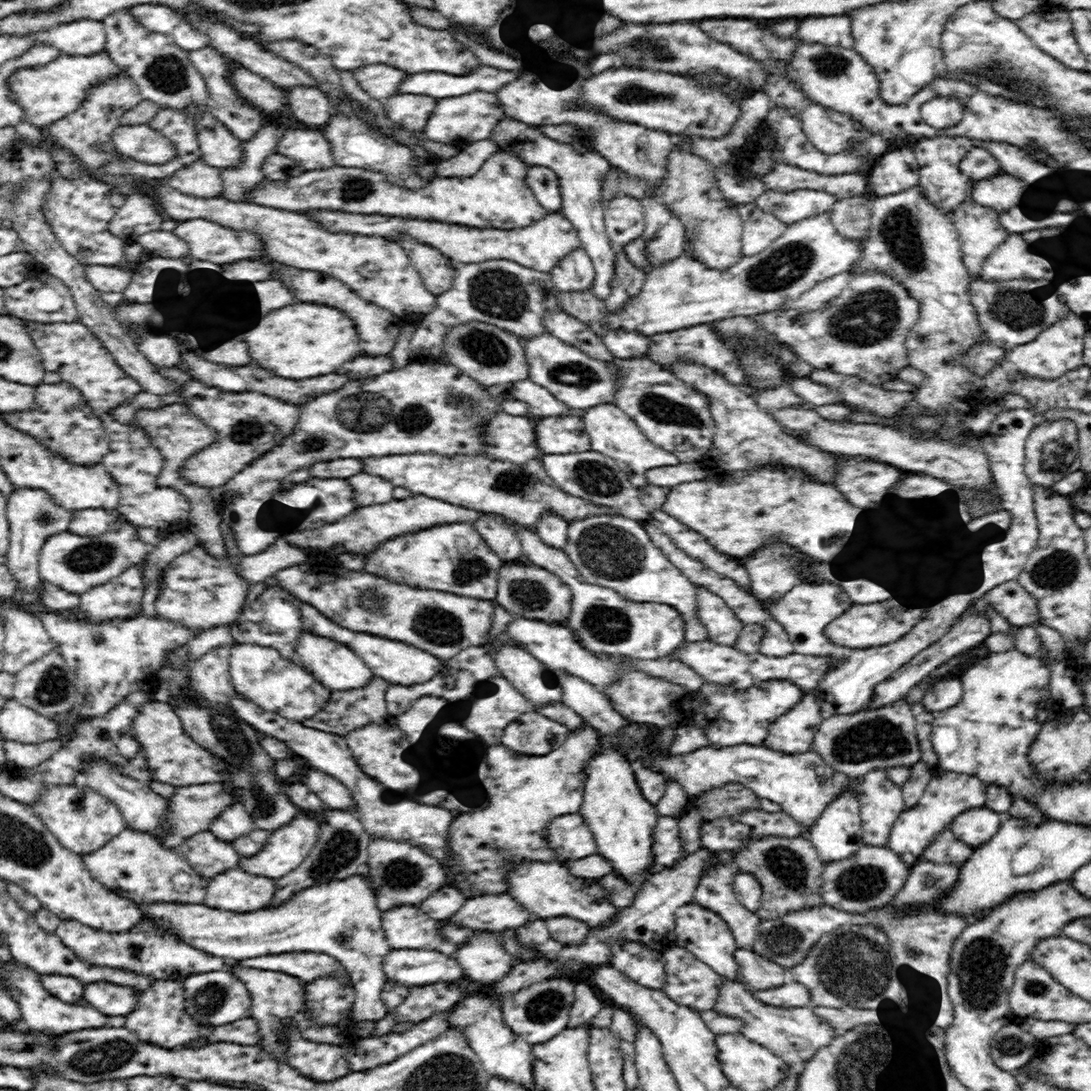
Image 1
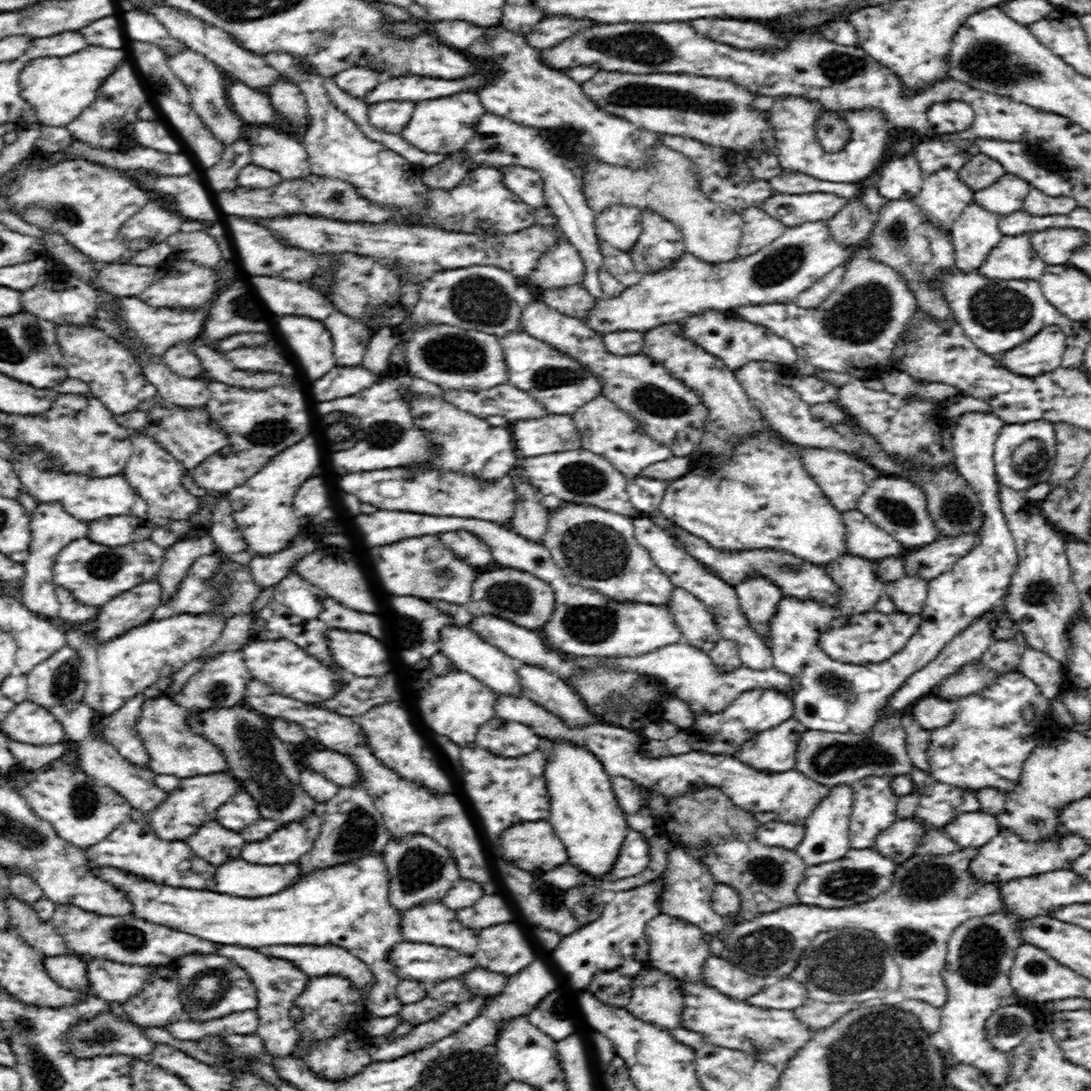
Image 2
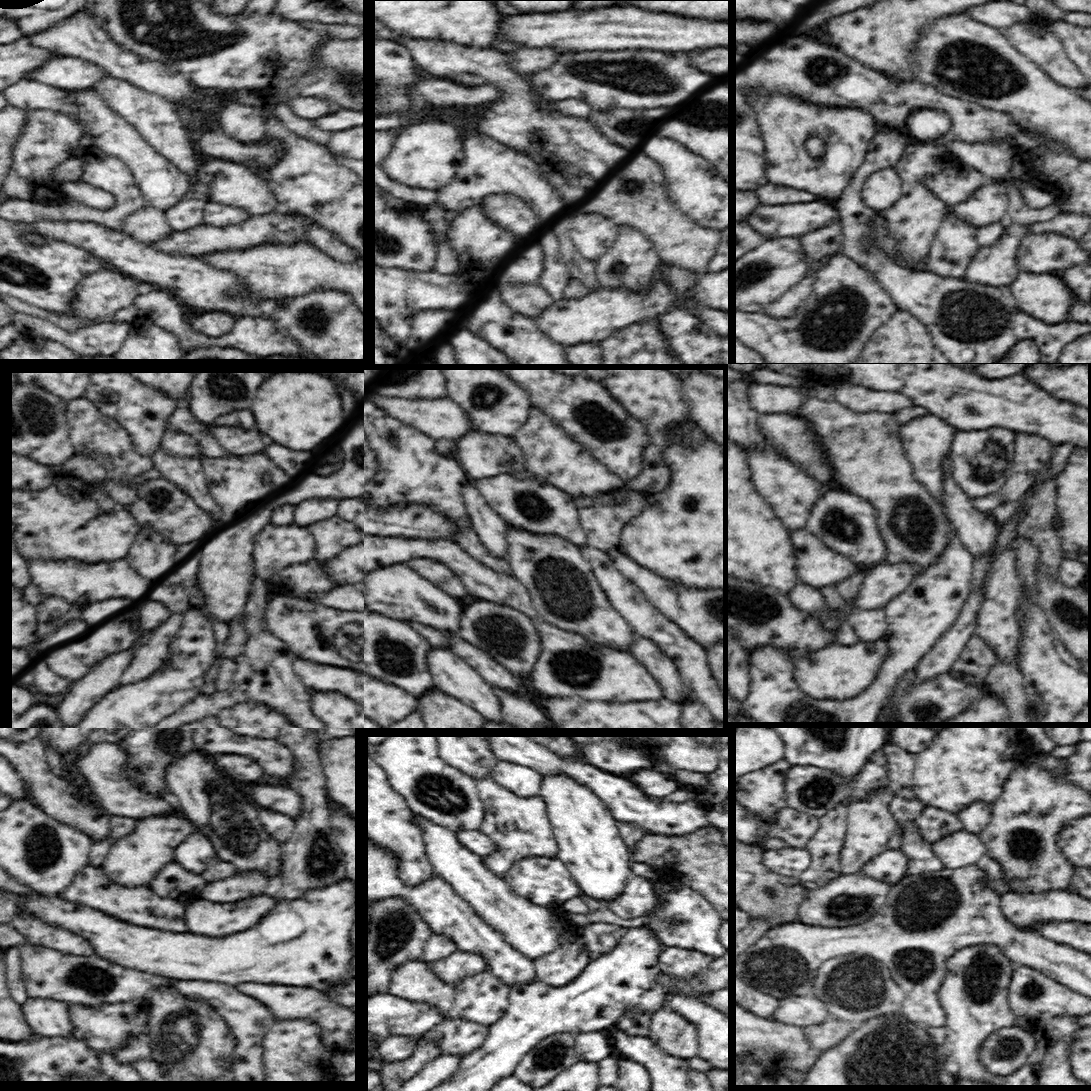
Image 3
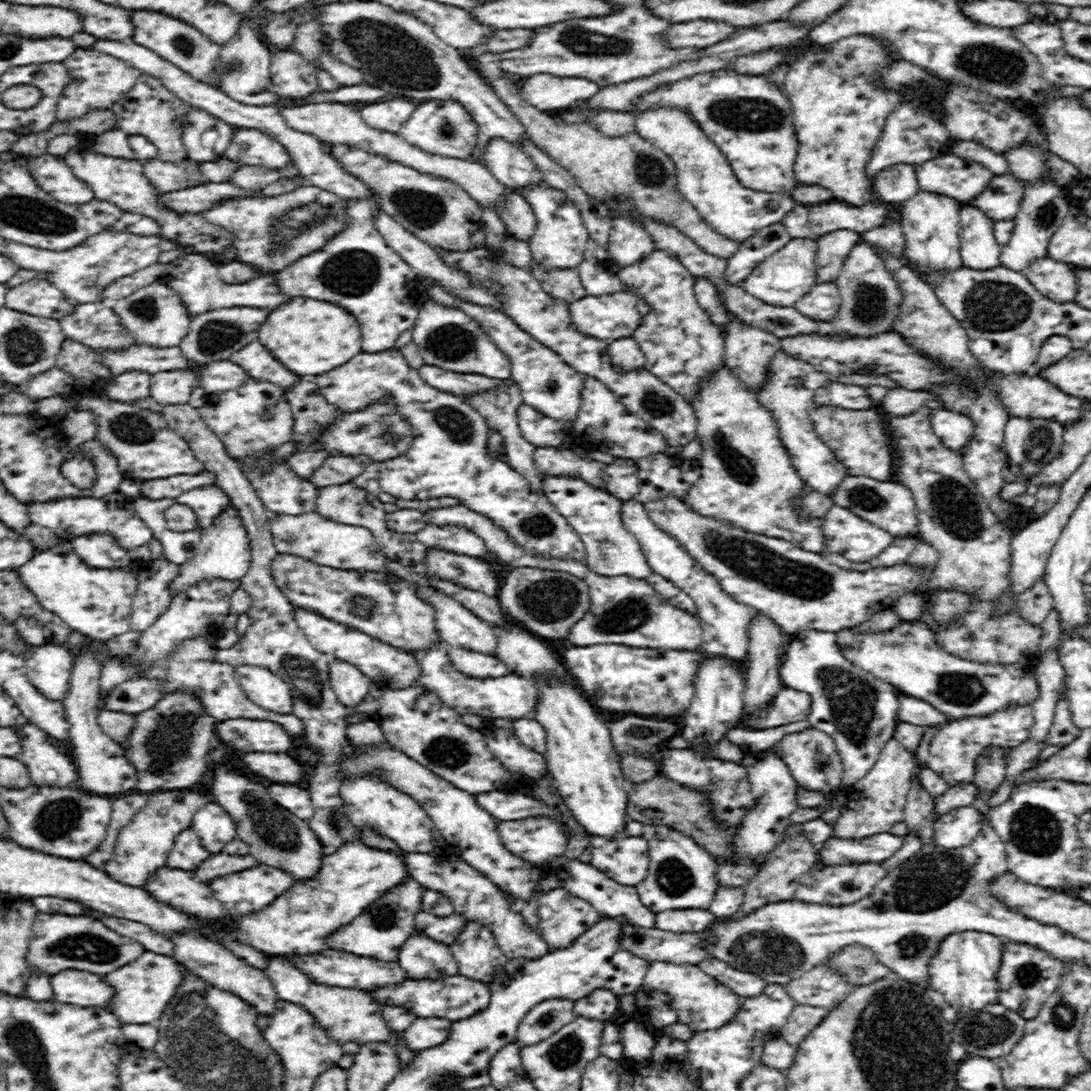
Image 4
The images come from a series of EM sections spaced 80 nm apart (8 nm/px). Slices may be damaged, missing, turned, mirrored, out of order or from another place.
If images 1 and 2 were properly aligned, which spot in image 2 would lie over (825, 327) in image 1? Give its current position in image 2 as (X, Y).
(819, 323)

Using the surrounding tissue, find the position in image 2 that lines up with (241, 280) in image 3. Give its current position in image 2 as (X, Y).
(259, 242)

